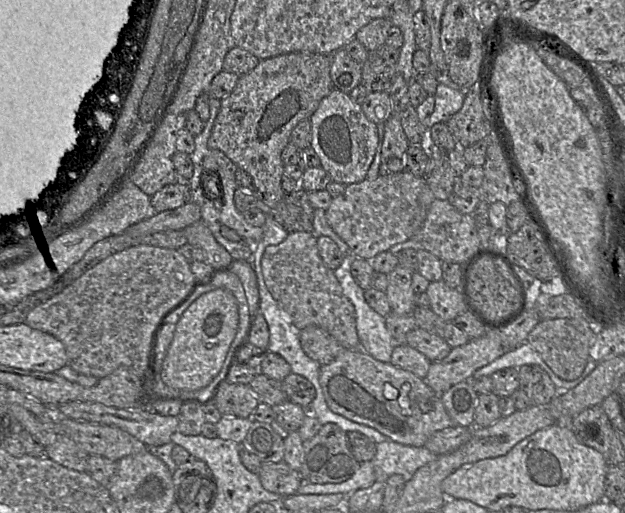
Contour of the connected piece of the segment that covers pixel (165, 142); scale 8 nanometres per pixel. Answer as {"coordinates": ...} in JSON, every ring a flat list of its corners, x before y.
{"coordinates":[[169,114,166,117,143,160,130,177,131,182,149,197,164,186,178,182,173,156,177,152,177,137,185,128,186,120,186,114]]}

